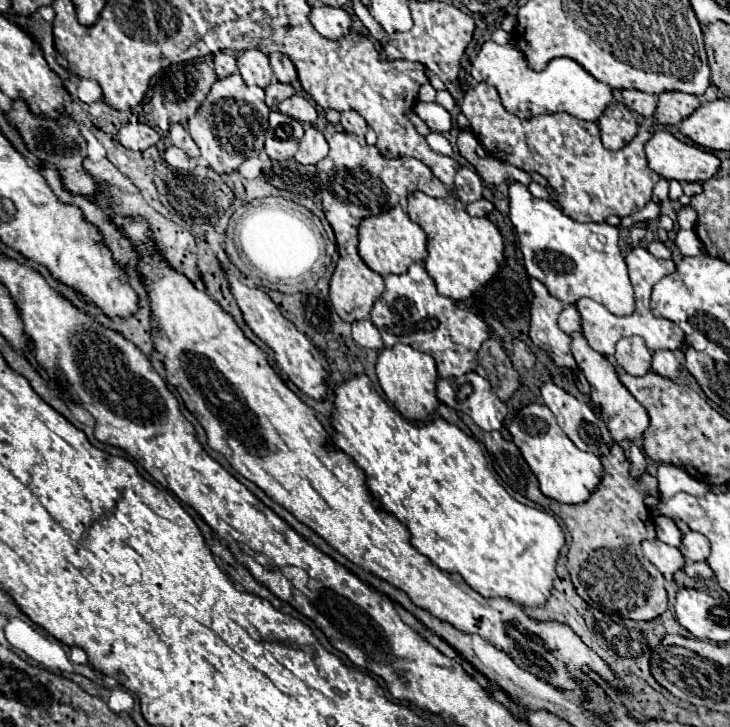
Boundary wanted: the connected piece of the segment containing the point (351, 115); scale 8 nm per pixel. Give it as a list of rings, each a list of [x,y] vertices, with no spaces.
[[[348,110],[348,112],[342,112],[342,120],[340,120],[344,132],[350,132],[350,134],[356,134],[356,136],[364,136],[368,126],[366,126],[366,120],[356,114],[354,110]]]

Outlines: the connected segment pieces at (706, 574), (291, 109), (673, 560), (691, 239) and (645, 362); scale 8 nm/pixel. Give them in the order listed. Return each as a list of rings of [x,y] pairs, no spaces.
[[[686,560],[686,566],[684,566],[686,574],[690,578],[700,578],[700,580],[708,580],[714,576],[712,568],[706,564],[706,562],[692,562],[692,560]]]
[[[292,96],[292,98],[286,98],[278,104],[278,110],[294,120],[300,120],[300,122],[314,122],[316,120],[316,110],[314,106],[302,98],[302,96]]]
[[[644,540],[642,542],[644,556],[666,576],[670,578],[674,572],[678,572],[684,566],[684,558],[678,548],[668,546],[660,540]]]
[[[694,228],[692,230],[678,230],[676,244],[678,244],[678,248],[680,248],[680,252],[684,256],[696,256],[696,254],[700,254],[704,250],[702,240],[698,238]]]
[[[640,336],[622,338],[616,344],[616,362],[632,376],[644,376],[650,372],[652,352]]]

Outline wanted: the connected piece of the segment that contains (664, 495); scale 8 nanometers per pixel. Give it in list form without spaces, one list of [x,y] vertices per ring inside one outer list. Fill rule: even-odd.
[[[660,464],[656,480],[658,480],[658,498],[660,500],[670,500],[678,492],[686,492],[692,496],[704,496],[710,490],[708,484],[698,482],[688,472],[680,470],[678,466],[672,466],[672,464]]]

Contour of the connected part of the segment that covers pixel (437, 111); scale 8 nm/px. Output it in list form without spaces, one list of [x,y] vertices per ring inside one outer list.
[[[416,102],[416,106],[414,106],[414,112],[428,124],[428,128],[430,130],[434,130],[434,132],[448,132],[450,130],[450,126],[452,126],[452,120],[450,120],[450,114],[442,108],[442,106],[438,106],[438,104],[434,104],[434,102]]]

